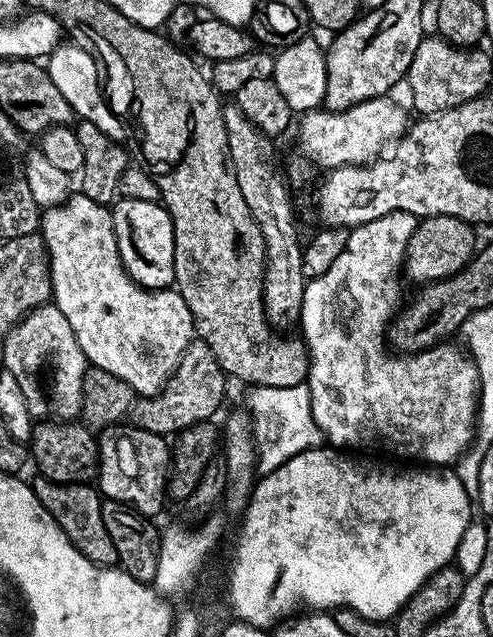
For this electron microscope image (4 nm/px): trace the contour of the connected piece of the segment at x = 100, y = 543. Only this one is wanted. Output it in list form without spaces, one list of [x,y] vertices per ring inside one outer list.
[[[39,475],[33,477],[30,484],[38,503],[42,503],[42,507],[54,518],[58,527],[62,527],[72,546],[82,551],[82,555],[86,555],[86,559],[96,565],[115,566],[118,562],[118,551],[114,551],[114,542],[106,531],[106,523],[102,523],[101,494],[91,484],[67,485],[54,483]]]

